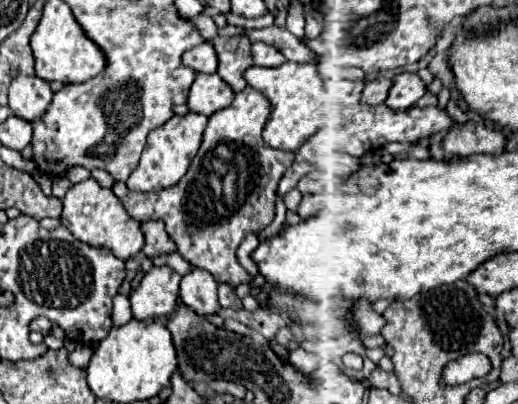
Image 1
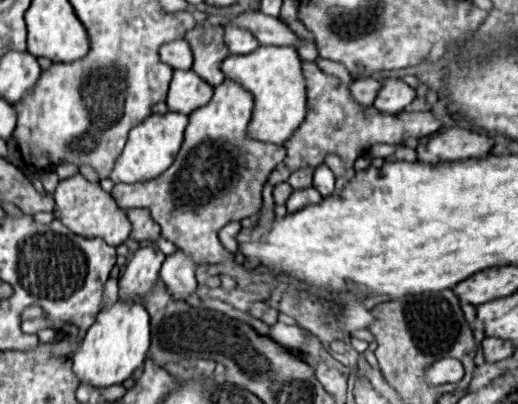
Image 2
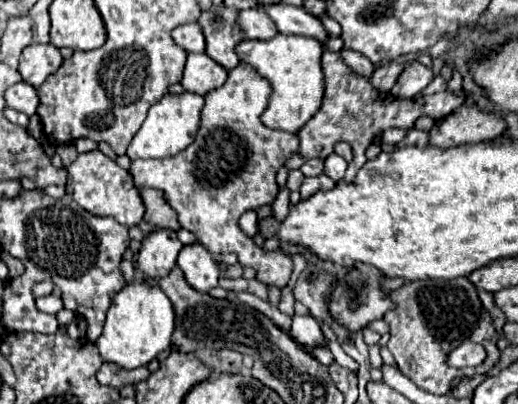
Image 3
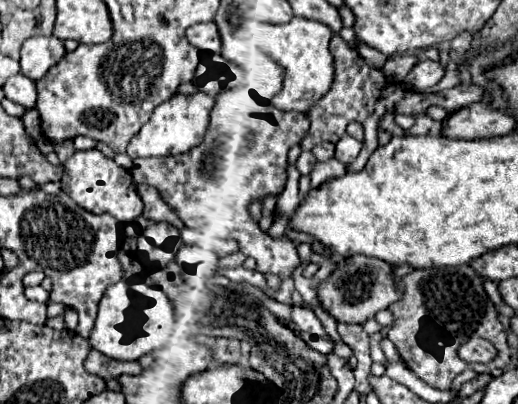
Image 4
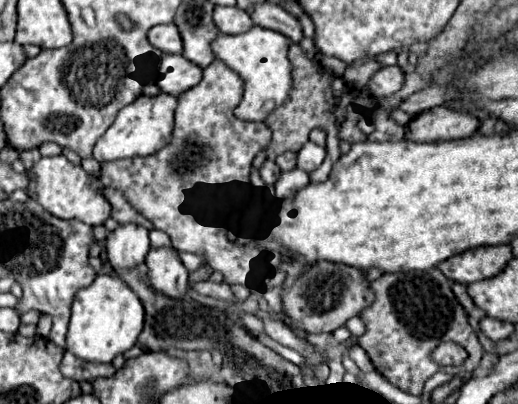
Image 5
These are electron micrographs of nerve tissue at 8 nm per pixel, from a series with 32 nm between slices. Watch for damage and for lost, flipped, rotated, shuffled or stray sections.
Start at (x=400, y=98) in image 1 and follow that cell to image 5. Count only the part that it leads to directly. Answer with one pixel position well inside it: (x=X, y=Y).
(x=389, y=80)

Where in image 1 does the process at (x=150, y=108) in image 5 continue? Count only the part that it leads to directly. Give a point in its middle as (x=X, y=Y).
(x=167, y=155)

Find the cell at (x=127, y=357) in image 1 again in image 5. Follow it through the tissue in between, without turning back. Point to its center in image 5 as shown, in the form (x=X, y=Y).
(x=107, y=318)

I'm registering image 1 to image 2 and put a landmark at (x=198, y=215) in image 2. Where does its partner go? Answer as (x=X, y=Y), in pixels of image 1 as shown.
(x=214, y=231)

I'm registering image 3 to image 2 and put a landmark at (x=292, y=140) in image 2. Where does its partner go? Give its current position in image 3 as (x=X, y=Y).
(x=307, y=130)

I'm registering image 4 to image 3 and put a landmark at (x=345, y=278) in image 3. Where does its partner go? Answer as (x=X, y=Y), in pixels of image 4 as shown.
(x=347, y=271)

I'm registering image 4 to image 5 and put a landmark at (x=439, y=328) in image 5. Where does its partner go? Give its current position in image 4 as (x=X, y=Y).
(x=469, y=325)

